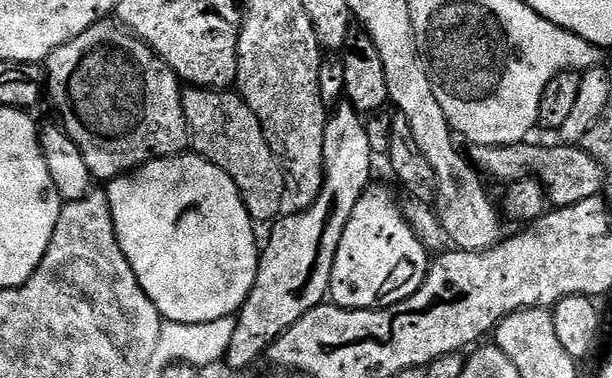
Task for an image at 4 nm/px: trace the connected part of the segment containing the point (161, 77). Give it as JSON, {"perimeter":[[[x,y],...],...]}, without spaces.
{"perimeter":[[[114,21],[98,22],[81,32],[81,36],[61,44],[61,48],[47,57],[45,94],[47,98],[51,97],[63,129],[75,141],[77,148],[81,148],[81,156],[85,156],[85,164],[89,164],[92,179],[120,178],[144,162],[168,158],[188,149],[189,131],[183,111],[180,78],[169,64],[165,64],[165,60],[157,57],[151,46]]]}

